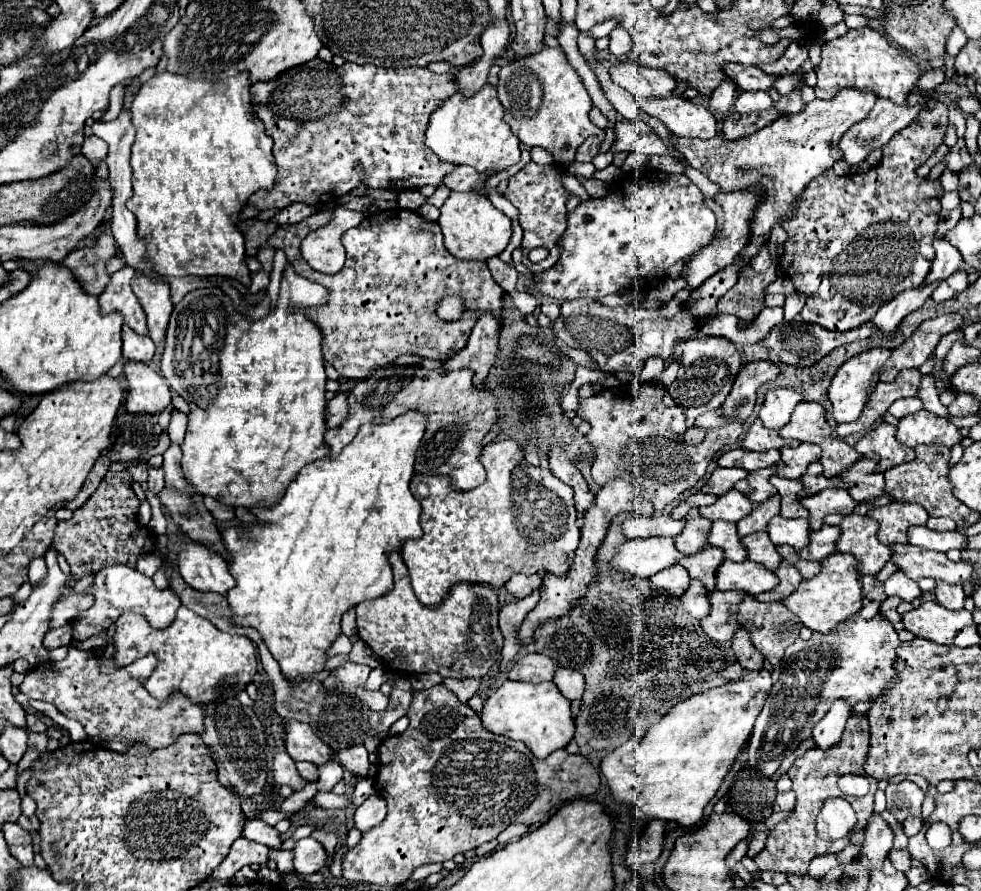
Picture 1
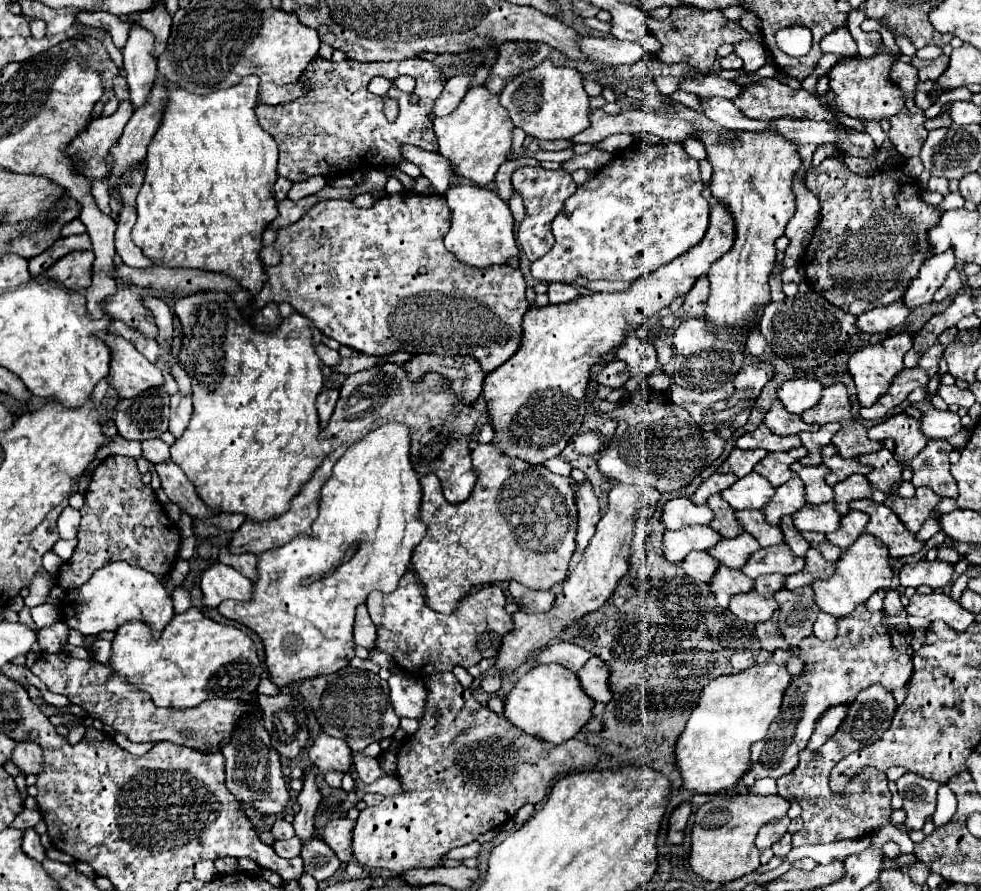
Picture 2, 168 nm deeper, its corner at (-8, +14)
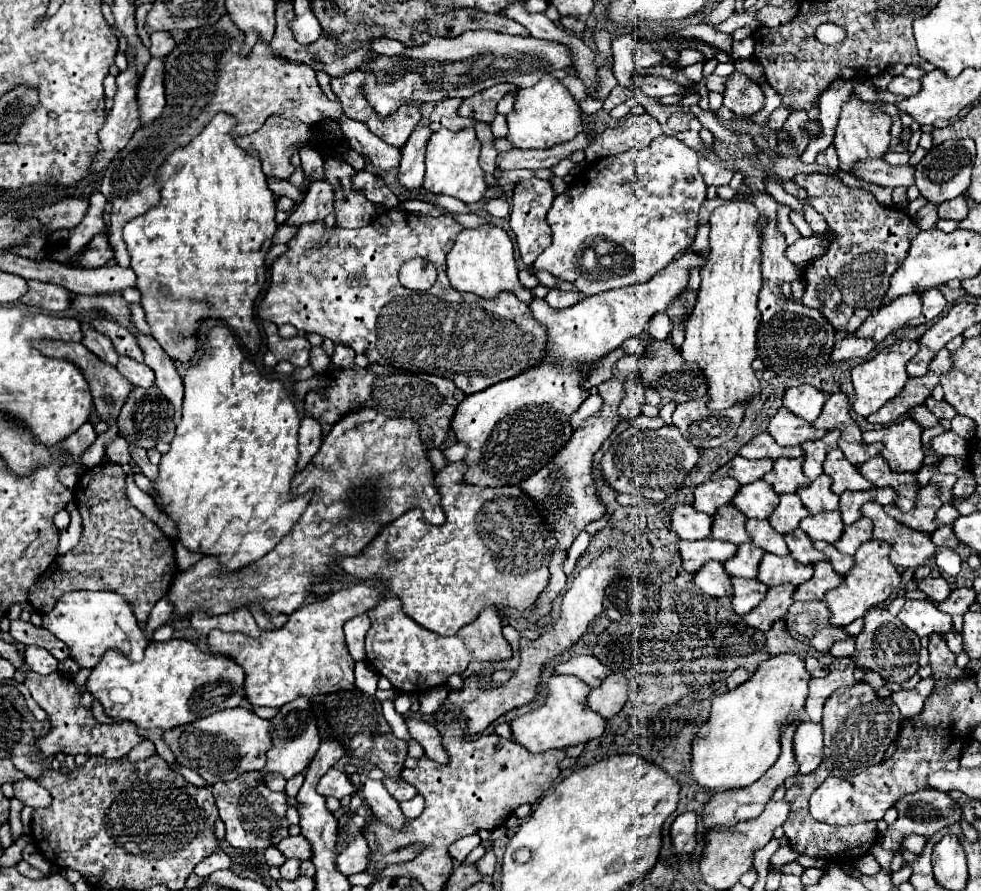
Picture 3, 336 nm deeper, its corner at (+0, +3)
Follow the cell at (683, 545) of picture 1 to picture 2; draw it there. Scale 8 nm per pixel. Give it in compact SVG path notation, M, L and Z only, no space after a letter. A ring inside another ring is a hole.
M721 494L711 496L711 498L707 500L707 504L709 504L709 508L713 508L713 512L715 512L713 524L709 524L709 526L711 526L713 530L721 532L723 538L735 538L737 534L743 532L741 524L739 524L737 518L735 518L735 510L721 498Z

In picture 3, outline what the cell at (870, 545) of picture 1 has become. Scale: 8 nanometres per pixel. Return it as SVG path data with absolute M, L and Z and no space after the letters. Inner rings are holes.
M873 501L865 503L865 507L861 507L861 515L873 521L873 539L887 541L891 545L889 559L895 567L921 567L935 553L935 545L927 533L919 533L897 523L885 515L881 505Z

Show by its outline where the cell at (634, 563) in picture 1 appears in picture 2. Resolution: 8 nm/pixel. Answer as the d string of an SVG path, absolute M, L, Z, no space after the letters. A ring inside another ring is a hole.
M689 526L675 532L667 530L663 536L663 552L669 562L683 562L689 552L709 550L719 540L723 540L721 534L709 526Z

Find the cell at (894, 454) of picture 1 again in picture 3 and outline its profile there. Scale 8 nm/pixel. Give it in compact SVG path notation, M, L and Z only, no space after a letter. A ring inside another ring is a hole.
M905 419L881 429L865 431L863 443L871 445L881 441L881 455L889 459L889 467L893 471L917 471L925 457L921 451L921 431L923 429L915 421Z

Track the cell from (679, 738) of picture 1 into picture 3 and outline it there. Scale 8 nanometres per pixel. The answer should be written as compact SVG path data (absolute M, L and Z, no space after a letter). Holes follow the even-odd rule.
M775 655L763 661L755 673L749 675L745 683L735 687L733 691L715 693L711 699L711 715L707 723L699 729L697 737L691 745L691 775L695 783L703 789L743 789L755 783L779 757L779 727L791 723L799 717L805 697L807 697L807 681L811 675L805 671L805 663L797 655Z

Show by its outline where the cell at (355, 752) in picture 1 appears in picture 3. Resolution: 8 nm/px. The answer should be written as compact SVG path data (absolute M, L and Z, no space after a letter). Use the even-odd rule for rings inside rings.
M367 779L361 787L361 795L363 801L373 809L375 817L381 817L391 825L395 825L395 829L401 829L405 815L399 811L399 803L389 795L389 791L381 781Z

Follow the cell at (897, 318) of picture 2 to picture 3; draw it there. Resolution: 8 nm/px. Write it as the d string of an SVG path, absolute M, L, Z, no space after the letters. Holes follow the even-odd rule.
M845 335L843 339L835 341L831 361L843 361L853 357L867 357L873 349L877 349L877 343L871 339L857 339L857 335Z

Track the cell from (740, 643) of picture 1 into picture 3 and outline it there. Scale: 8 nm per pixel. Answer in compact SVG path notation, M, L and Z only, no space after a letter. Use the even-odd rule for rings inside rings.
M783 619L773 623L773 627L765 633L765 645L767 645L767 653L769 655L777 655L777 653L795 653L795 655L803 655L807 653L807 647L791 637L787 637L785 633L785 623Z

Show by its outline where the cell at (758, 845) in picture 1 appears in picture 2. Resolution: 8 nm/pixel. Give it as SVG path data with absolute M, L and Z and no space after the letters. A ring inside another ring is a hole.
M785 834L779 842L775 842L775 844L771 846L771 850L775 852L777 858L785 858L785 856L791 852L791 848L793 848L793 846L791 846L791 834Z

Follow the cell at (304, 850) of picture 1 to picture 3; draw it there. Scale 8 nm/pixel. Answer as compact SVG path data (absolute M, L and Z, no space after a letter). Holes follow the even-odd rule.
M355 833L349 841L341 843L337 849L337 871L343 875L353 875L361 873L367 867L367 843L363 841L363 833Z

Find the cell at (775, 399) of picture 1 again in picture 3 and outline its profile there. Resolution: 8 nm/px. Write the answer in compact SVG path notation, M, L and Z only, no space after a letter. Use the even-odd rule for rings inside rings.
M799 385L799 387L791 387L785 391L783 395L783 405L797 417L805 419L805 421L815 421L821 413L821 407L825 403L827 395L817 391L811 385Z

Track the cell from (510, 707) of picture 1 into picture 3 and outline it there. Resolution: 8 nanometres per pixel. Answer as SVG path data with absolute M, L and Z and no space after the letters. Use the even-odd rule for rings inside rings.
M549 677L549 681L545 683L545 701L511 721L513 739L531 753L543 753L549 749L565 749L569 745L587 743L599 737L605 729L605 719L591 711L591 707L587 705L589 691L591 687L585 687L585 683L577 677Z

